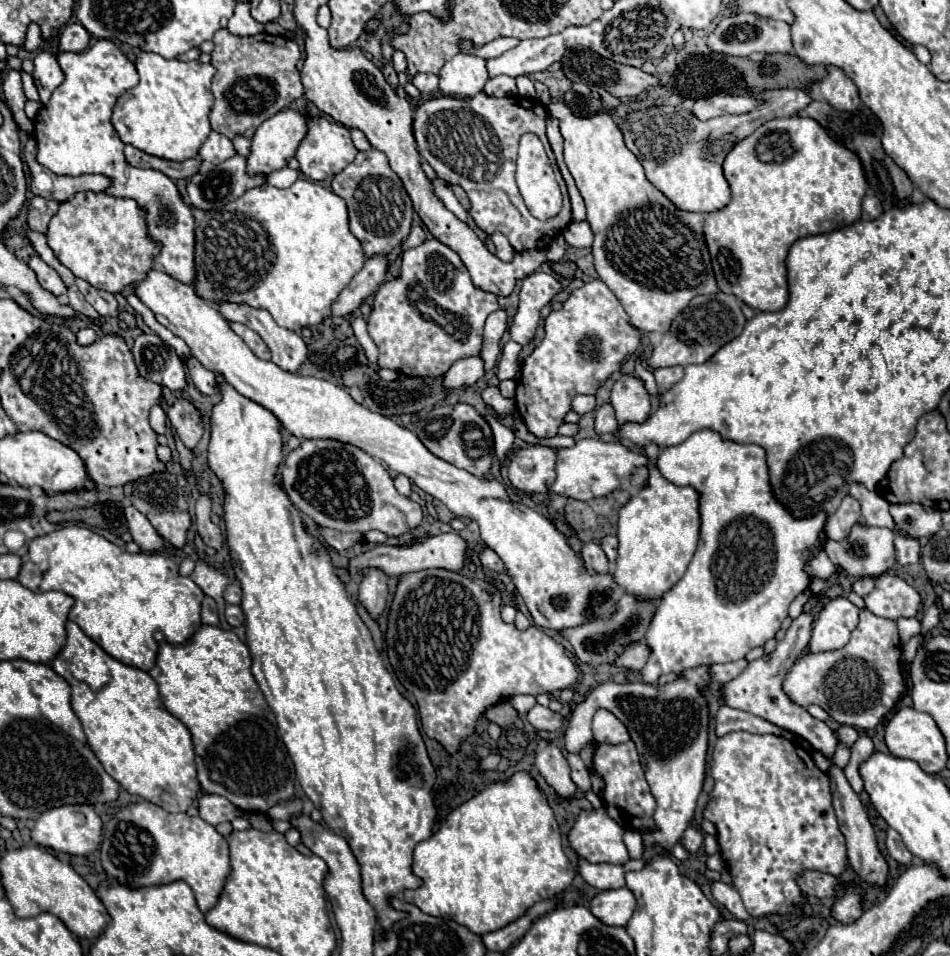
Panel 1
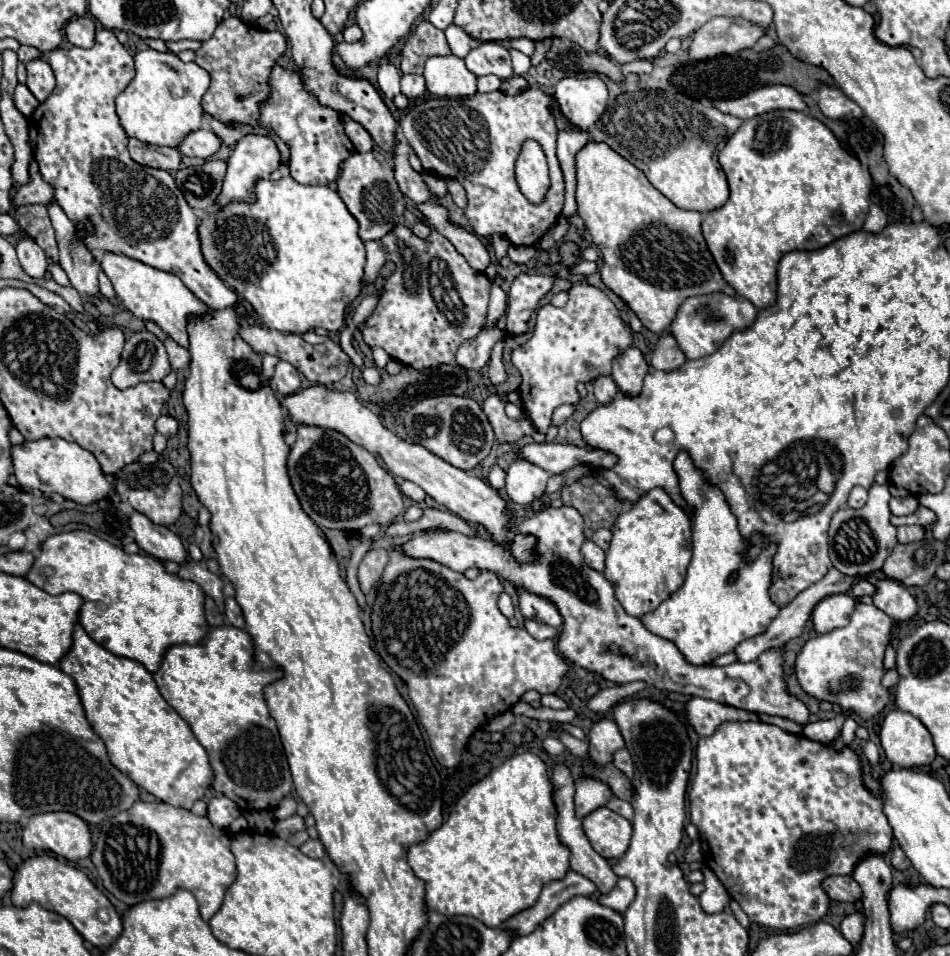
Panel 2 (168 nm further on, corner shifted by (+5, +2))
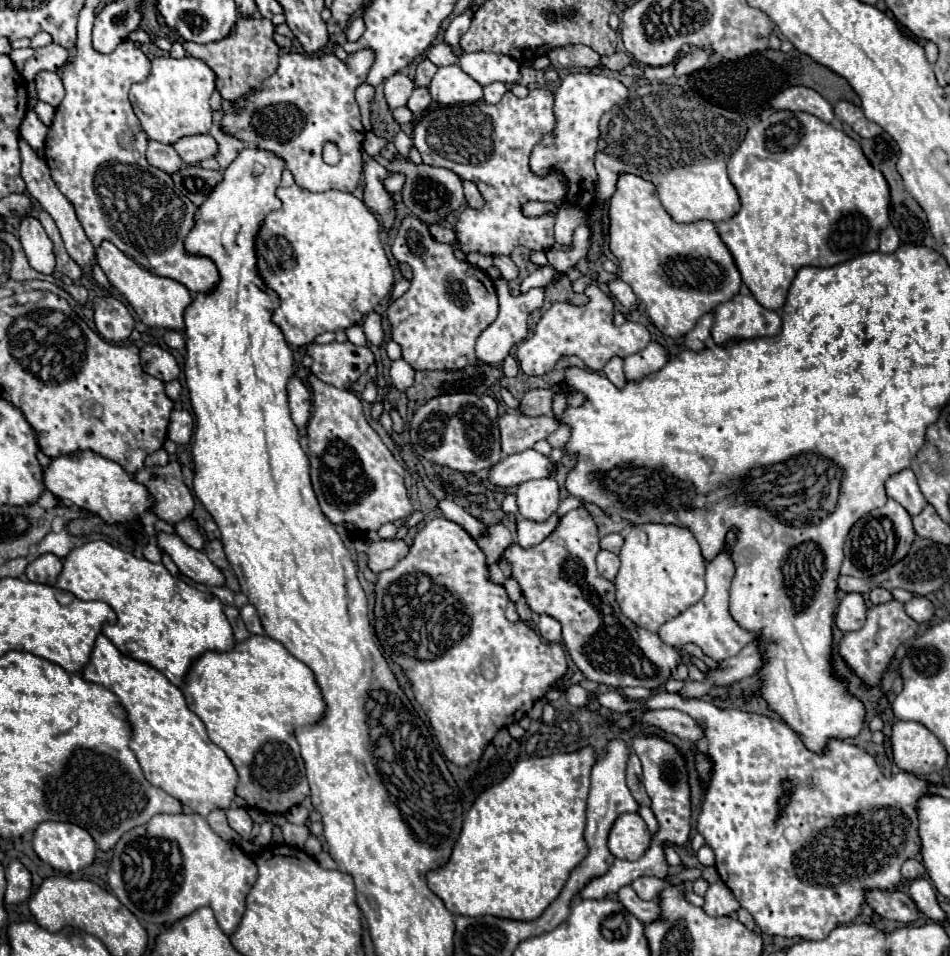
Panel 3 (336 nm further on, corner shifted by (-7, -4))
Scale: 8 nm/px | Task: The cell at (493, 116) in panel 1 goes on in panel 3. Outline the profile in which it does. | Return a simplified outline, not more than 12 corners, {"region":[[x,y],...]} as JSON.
{"region":[[554,92],[428,112],[414,146],[484,198],[456,226],[462,252],[550,250],[560,170],[530,170],[554,132]]}

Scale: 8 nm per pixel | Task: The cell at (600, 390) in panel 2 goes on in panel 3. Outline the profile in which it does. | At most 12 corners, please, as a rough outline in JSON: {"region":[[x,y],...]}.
{"region":[[612,358],[604,366],[606,378],[622,388],[626,378],[622,372],[622,358]]}

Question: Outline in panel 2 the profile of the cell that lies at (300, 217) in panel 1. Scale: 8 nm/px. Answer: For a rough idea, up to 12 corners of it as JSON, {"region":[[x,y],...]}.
{"region":[[260,180],[202,254],[278,332],[336,332],[358,220],[328,186]]}

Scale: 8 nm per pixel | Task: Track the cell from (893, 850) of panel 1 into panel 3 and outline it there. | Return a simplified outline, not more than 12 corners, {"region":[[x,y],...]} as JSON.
{"region":[[906,860],[902,864],[904,878],[922,878],[926,868],[920,860]]}

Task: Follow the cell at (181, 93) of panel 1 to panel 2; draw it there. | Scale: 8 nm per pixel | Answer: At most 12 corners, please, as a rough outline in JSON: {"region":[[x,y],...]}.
{"region":[[152,48],[116,98],[130,138],[178,146],[210,74]]}

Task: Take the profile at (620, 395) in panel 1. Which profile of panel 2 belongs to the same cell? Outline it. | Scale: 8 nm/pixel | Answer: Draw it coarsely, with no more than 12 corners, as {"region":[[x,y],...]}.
{"region":[[630,346],[612,362],[618,388],[630,396],[642,390],[650,366]]}

